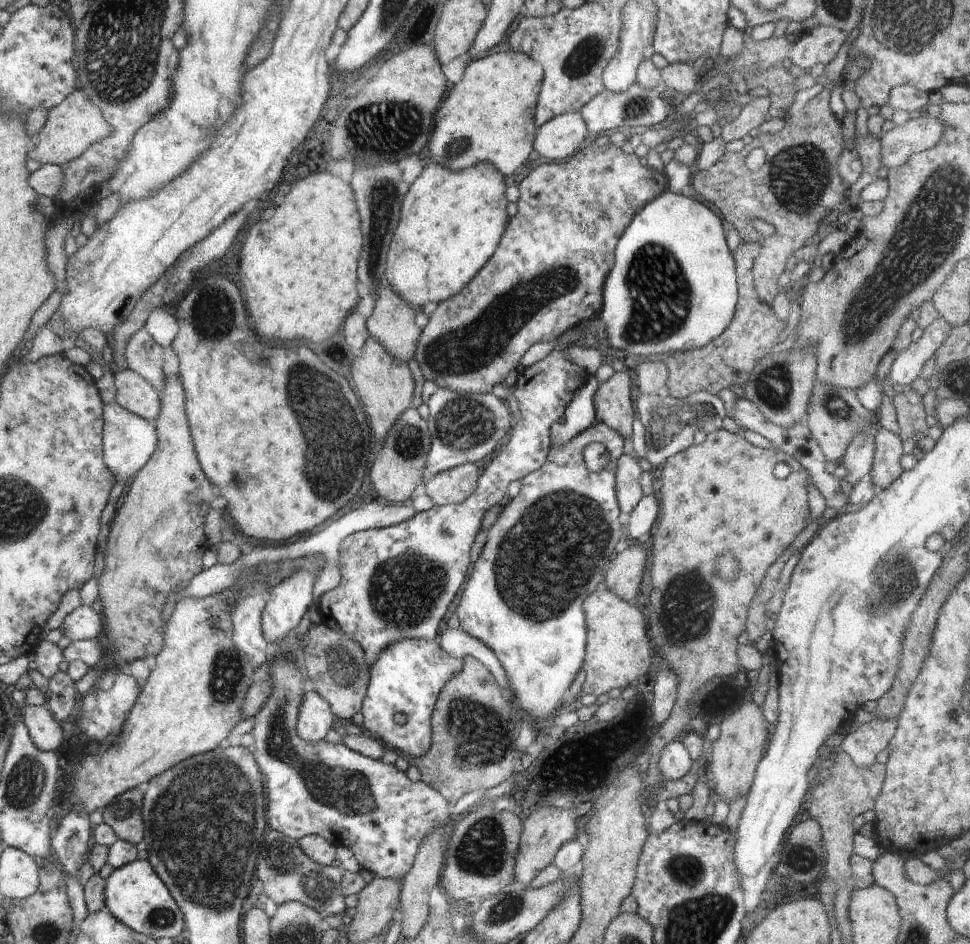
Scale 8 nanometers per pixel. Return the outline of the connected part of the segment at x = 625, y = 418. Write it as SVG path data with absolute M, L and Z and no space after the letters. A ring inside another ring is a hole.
M625 371L615 372L594 393L596 423L604 423L614 429L623 439L632 439L632 422L634 420L630 374Z

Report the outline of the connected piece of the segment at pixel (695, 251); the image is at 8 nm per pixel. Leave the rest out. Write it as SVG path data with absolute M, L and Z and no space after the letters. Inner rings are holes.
M671 189L663 192L632 218L615 250L615 263L605 276L603 305L598 316L605 324L602 335L612 348L646 359L662 356L664 352L686 352L712 342L732 322L739 297L736 263L726 245L720 218L696 199Z

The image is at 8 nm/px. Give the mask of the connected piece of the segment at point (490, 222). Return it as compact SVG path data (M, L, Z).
M478 163L459 171L442 168L440 164L425 166L402 201L400 220L387 252L385 282L413 308L422 308L428 302L439 303L462 292L498 248L510 219L506 213L506 191L505 176L492 163Z

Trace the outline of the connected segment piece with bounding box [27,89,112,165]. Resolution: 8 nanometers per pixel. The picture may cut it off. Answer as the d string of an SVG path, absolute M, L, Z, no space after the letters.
M76 89L64 102L49 110L46 124L36 135L35 147L27 154L27 158L42 165L63 165L78 158L91 144L110 136L111 132L112 127L104 120L101 110L82 89Z

